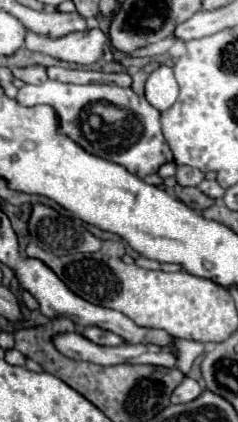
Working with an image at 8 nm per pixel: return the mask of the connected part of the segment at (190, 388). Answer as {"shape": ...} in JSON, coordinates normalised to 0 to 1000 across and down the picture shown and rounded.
{"shape":[[[782,893],[782,898],[731,922],[714,950],[723,950],[723,955],[798,955],[798,950],[815,950],[840,931],[849,931],[849,917],[832,912],[832,903]]]}

